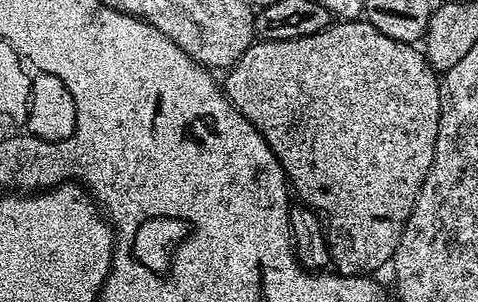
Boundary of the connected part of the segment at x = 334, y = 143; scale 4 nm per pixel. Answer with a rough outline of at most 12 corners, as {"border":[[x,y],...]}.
{"border":[[364,19],[258,40],[225,96],[341,228],[392,262],[441,86]]}

